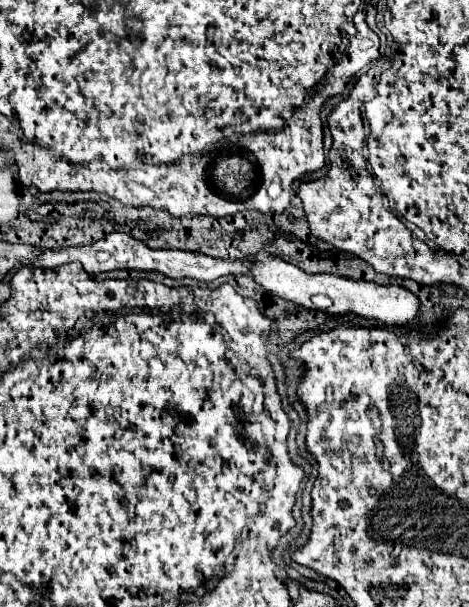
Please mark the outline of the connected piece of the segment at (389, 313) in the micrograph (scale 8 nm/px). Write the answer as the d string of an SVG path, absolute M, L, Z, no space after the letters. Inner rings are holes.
M255 254L253 258L253 270L251 276L257 284L261 284L267 292L291 300L303 308L313 308L313 310L323 310L329 314L353 314L353 316L361 316L361 318L371 318L383 324L391 324L391 326L407 326L409 322L415 320L415 316L419 316L419 308L421 302L419 298L409 292L403 286L381 286L375 282L367 282L367 280L351 280L351 278L341 278L341 276L333 276L333 274L307 274L303 270L299 270L295 264L289 264L277 256L269 256L269 254Z

